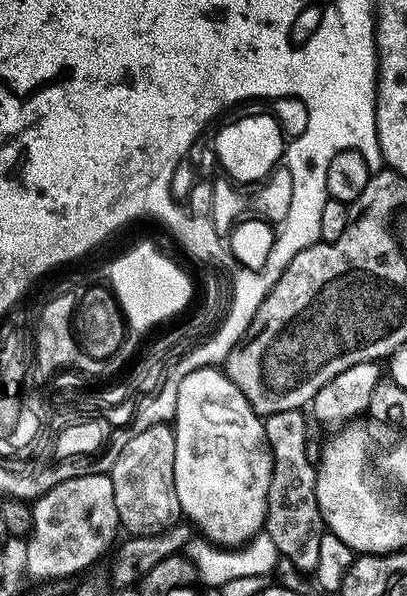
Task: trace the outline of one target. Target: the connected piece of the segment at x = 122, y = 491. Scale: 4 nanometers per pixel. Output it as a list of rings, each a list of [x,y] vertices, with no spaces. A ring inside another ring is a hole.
[[[154,424],[154,428],[146,428],[146,432],[135,434],[122,448],[122,454],[115,461],[110,477],[114,484],[114,504],[118,507],[118,516],[125,535],[162,534],[181,521],[178,491],[174,488],[175,443],[176,431],[171,425]]]

